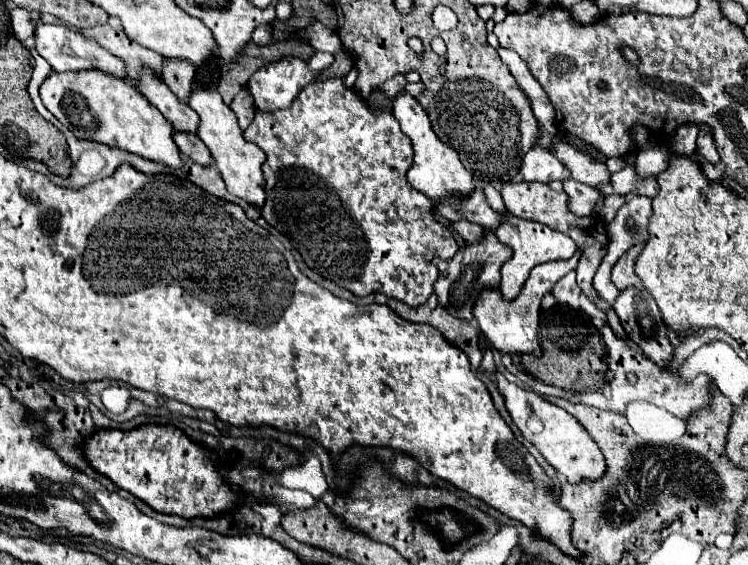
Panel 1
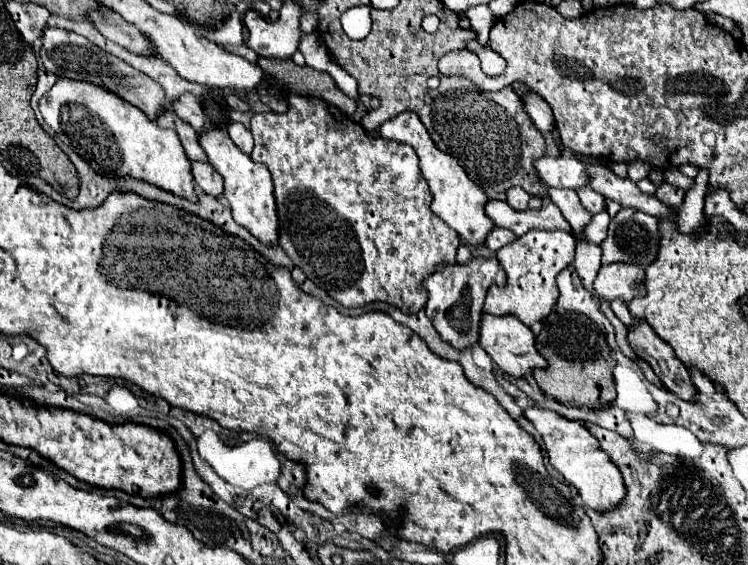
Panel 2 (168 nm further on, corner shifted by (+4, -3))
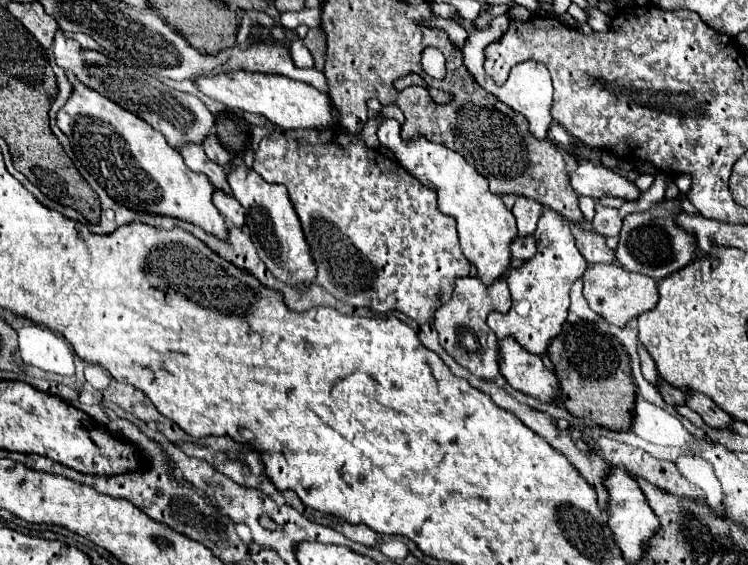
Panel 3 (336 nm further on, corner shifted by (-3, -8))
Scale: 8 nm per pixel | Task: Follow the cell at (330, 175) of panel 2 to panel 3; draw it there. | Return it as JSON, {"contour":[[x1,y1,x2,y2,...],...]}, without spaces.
{"contour":[[332,126,328,130,290,130,290,132,274,132,270,134,268,138,264,138,258,146,258,150,254,152,254,172,258,172,266,182,270,184,284,184,288,188,288,194,290,194,290,200,296,208,296,214,302,222,302,228,304,228,304,234,306,234,306,240,312,248,312,256,314,256,314,262,318,266,318,276,316,276,316,284,322,286,324,290,328,290,332,296,336,296,338,300,346,302,346,304,352,304,352,306,366,306,374,312,402,312,410,318,414,318,418,324,424,324,428,322,438,304,444,304,444,300,450,298,450,294,454,292,454,280,456,278,462,278,462,276,468,276,470,272,470,262,468,258,464,256,460,244,458,244,458,232,456,232,456,224,454,224,454,218,448,218,444,216,442,212,438,212,438,204,436,204,436,194,426,188,424,184,420,184,414,176,410,176,404,168,400,168,398,162,390,162,390,158,382,156,380,152,376,150,368,150,362,140,350,140,340,126]]}

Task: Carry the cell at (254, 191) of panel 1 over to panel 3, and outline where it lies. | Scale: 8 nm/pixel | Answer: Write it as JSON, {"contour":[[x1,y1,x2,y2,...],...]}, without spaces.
{"contour":[[234,156,234,164,238,166,228,172,228,184,232,186,234,198,246,210,246,226,250,228,250,236,260,260,280,282,292,288,306,288,316,278,316,264,310,256,310,246,306,244,302,224,288,198,286,186,268,184,266,180,262,180,260,174,254,174,250,168,244,166,242,156]]}

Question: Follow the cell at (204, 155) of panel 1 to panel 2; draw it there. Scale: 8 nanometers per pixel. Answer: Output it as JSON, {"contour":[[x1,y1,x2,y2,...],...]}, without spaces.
{"contour":[[191,163,191,175,201,191,213,197,219,197,223,193,223,177,211,163]]}

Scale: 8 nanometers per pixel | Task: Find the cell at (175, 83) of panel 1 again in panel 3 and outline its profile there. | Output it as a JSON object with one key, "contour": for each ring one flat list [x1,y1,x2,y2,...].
{"contour":[[210,134,202,146,204,146,206,156,208,156,212,162,216,162,218,166,222,166,222,168,226,168,226,170,230,170,230,168,234,166,234,164,232,164,232,154,224,150,224,146,218,142,218,138,216,138,214,134]]}

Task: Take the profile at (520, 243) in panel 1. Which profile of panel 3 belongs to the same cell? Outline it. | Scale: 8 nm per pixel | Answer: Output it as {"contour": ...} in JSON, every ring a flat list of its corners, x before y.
{"contour":[[544,206,542,216,538,220,536,242,538,242,536,256,524,262,522,266,512,268,506,278,512,294,510,312,508,314,492,312,488,316,488,326,498,340,504,340,510,336,528,352,542,356,546,354,550,340,558,336,558,332,562,330,562,324,566,322,568,306,570,306,570,288,584,274,588,264,576,248,568,220,560,212,548,206]]}

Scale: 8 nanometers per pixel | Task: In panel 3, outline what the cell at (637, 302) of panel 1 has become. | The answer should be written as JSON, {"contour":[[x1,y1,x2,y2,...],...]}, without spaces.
{"contour":[[686,392,686,404,696,410,702,420,716,430,732,430,732,416,726,414,722,408,718,408,708,396,700,394,700,392]]}

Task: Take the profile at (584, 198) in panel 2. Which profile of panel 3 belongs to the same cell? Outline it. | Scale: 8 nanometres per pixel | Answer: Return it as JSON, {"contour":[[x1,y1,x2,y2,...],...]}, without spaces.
{"contour":[[626,202,624,206,620,208,604,208,604,206,598,206,596,208,596,216,592,220,592,232,596,234,602,234,602,236,618,236,620,228,622,228,622,218,626,214,632,214,632,212,642,212,640,204,636,202]]}

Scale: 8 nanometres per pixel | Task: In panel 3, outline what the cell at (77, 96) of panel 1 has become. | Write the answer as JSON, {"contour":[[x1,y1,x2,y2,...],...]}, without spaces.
{"contour":[[71,71,66,75,74,84,74,94,60,108,56,124,68,136,78,162,82,162,84,168,92,168,92,176,108,196,130,210,178,218,200,226,218,240,226,240,226,222,212,202,214,186,210,180,192,172,184,164,182,154,168,146,158,130,76,80]]}

